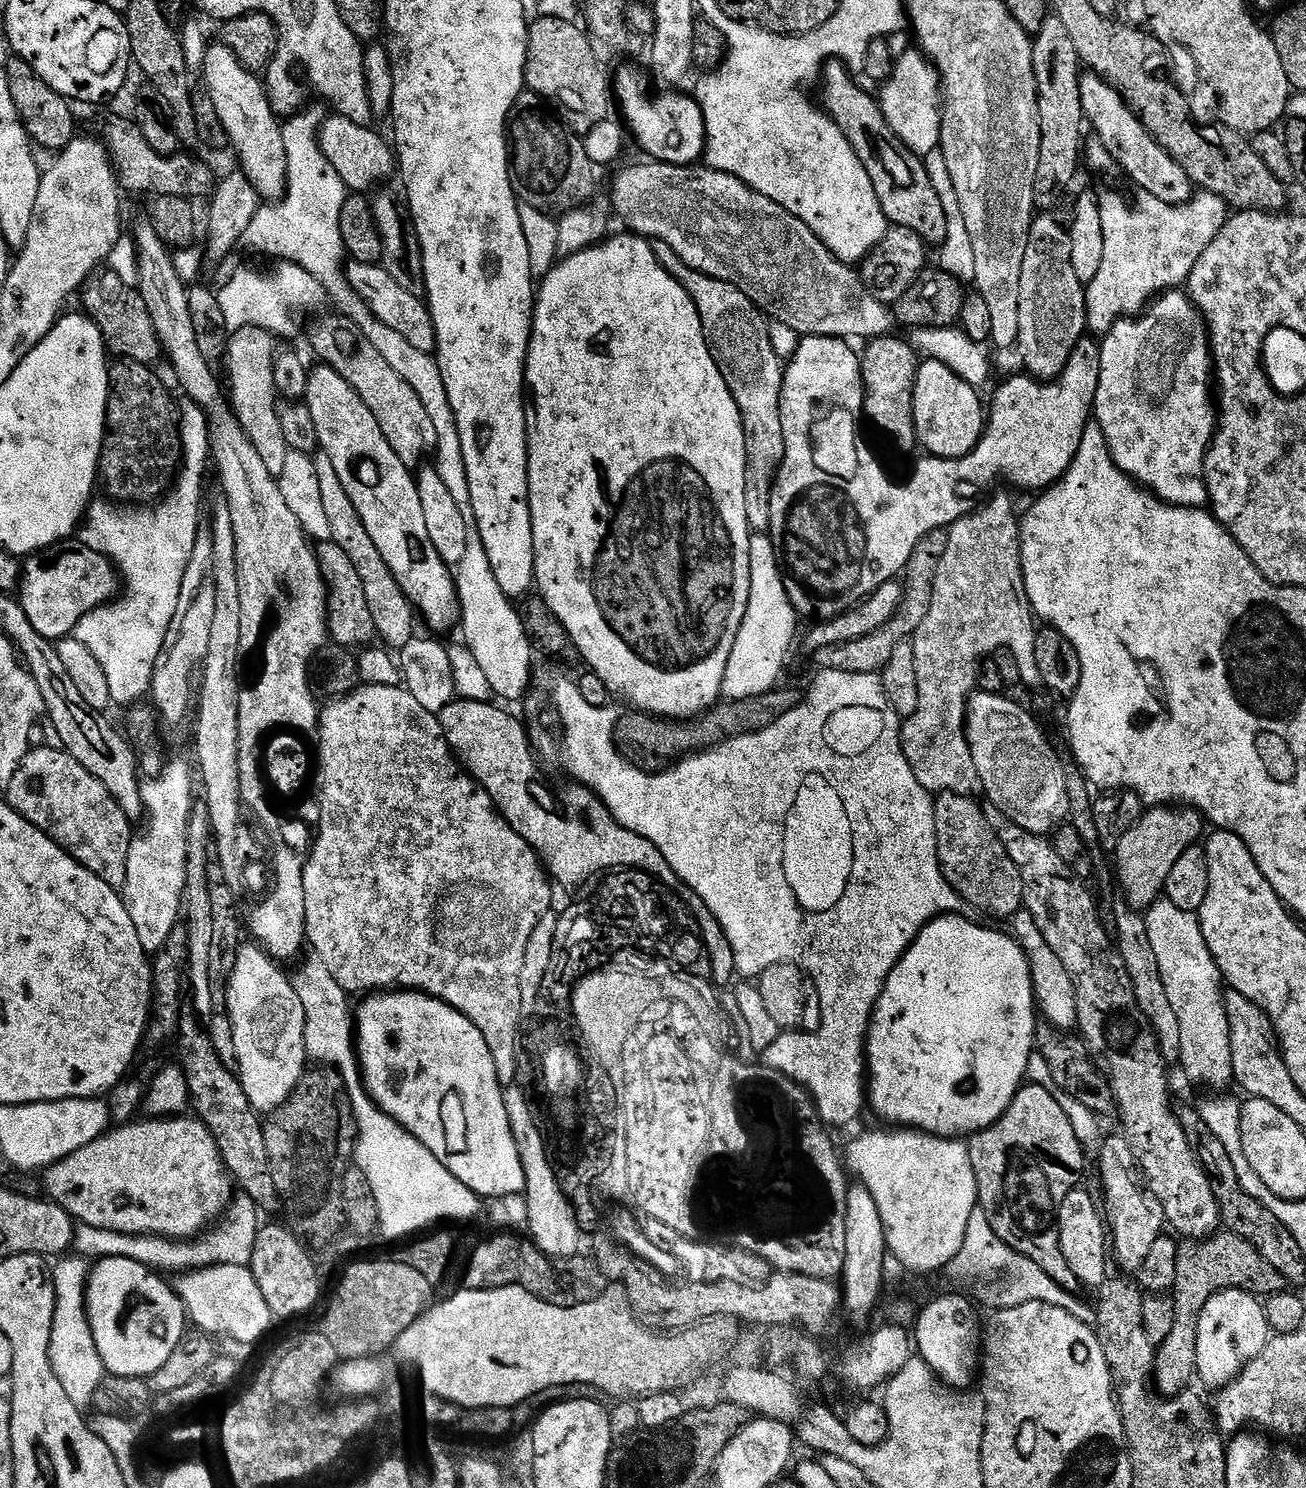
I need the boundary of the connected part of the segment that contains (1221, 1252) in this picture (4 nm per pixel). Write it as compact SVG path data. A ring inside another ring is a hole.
M1221 1230L1214 1236L1202 1240L1179 1241L1180 1246L1180 1278L1178 1281L1178 1320L1170 1336L1157 1349L1154 1384L1164 1397L1177 1396L1187 1391L1195 1381L1198 1370L1200 1331L1196 1326L1200 1319L1200 1311L1210 1302L1210 1298L1226 1290L1242 1290L1257 1298L1267 1298L1285 1291L1285 1273L1279 1268L1270 1266L1246 1238Z

